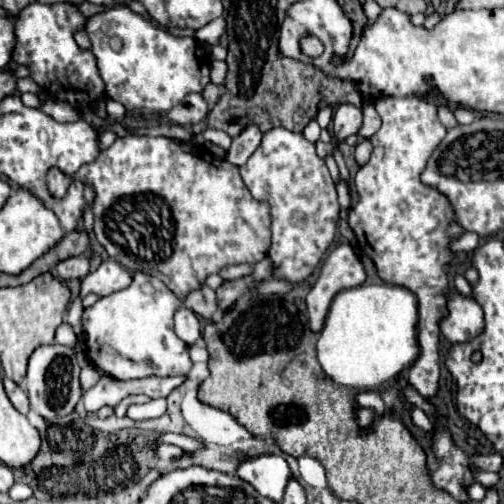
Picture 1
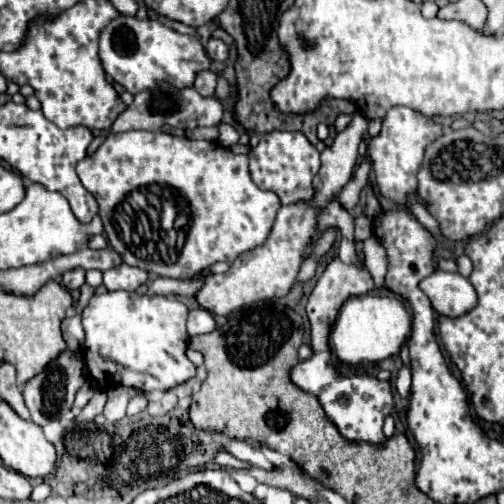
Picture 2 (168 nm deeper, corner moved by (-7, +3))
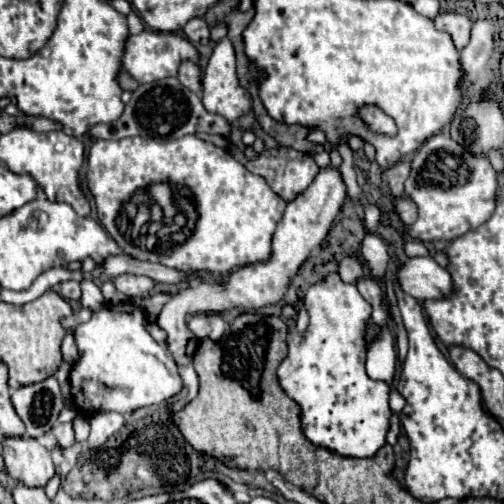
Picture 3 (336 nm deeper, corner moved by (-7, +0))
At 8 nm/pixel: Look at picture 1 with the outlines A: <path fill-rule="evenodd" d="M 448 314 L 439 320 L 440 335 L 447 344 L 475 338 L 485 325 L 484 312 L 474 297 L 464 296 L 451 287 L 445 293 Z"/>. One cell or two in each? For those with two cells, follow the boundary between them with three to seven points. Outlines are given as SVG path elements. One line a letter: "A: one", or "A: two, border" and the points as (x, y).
A: one

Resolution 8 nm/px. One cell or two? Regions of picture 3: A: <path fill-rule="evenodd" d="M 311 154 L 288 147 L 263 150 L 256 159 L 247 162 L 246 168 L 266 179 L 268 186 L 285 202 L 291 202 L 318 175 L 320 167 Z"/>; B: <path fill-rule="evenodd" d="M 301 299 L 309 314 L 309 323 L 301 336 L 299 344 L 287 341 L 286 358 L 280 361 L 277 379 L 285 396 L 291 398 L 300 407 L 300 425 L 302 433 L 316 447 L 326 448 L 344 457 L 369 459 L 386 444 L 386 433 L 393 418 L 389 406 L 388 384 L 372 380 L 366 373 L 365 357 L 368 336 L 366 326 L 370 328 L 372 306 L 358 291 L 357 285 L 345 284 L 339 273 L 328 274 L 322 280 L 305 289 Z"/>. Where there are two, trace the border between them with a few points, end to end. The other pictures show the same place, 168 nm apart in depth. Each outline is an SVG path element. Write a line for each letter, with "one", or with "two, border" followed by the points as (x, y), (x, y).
A: one
B: one

